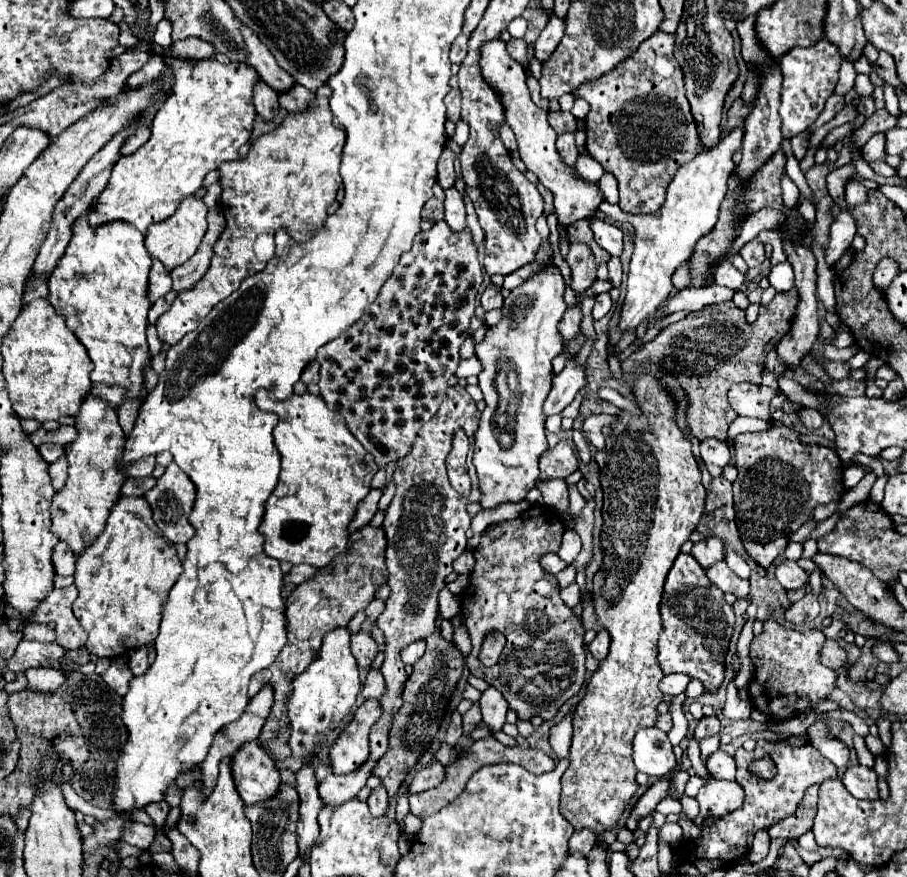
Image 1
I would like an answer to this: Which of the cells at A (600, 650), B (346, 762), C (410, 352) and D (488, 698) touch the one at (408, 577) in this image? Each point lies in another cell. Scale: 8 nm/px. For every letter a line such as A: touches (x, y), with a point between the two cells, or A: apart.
A: apart
B: touches (368, 744)
C: touches (424, 424)
D: apart

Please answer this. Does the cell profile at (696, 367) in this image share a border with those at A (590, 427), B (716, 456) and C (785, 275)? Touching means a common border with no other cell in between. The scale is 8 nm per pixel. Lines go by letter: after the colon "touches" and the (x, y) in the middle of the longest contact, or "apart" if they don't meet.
A: apart
B: touches (713, 438)
C: touches (787, 291)

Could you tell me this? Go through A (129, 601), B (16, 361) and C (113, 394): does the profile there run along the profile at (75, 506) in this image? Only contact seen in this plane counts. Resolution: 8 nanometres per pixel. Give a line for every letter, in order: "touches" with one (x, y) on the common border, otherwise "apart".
A: touches (103, 527)
B: touches (81, 403)
C: touches (103, 399)

